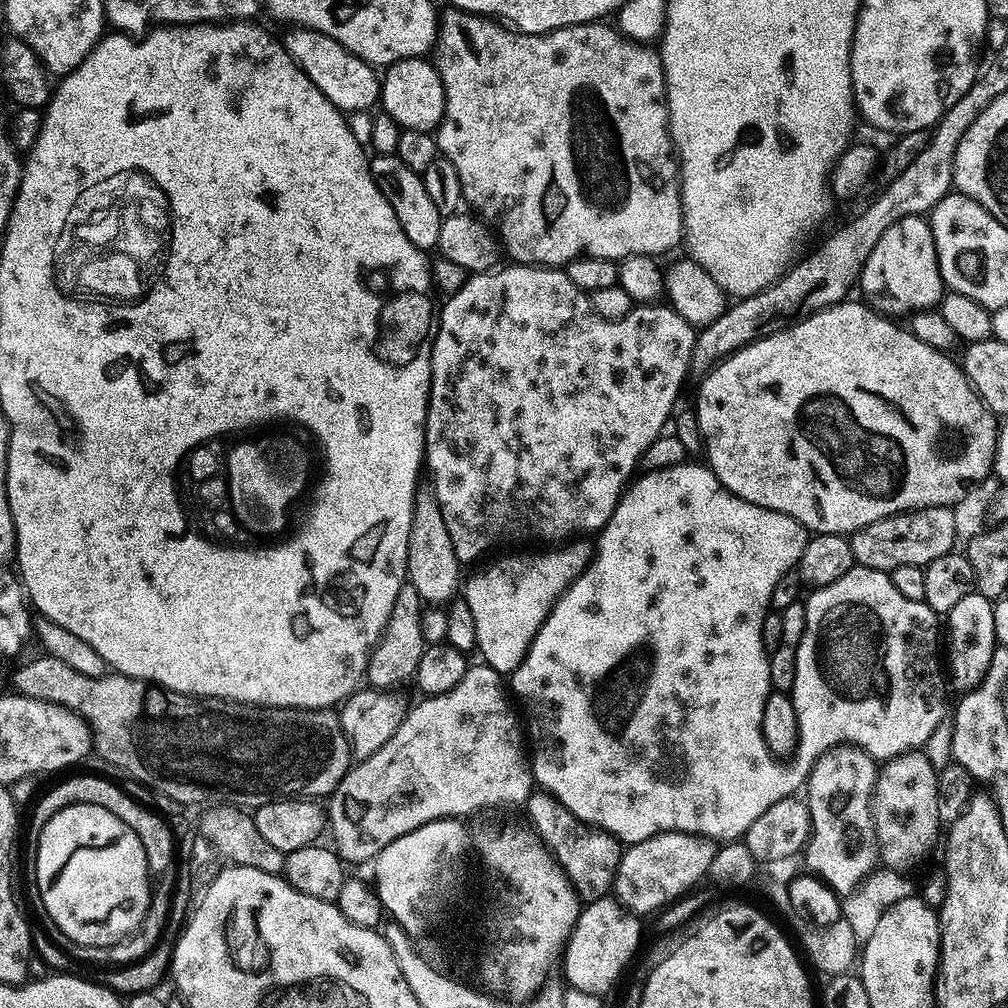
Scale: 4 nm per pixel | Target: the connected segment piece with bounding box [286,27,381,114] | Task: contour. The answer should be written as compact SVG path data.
M297 27L286 39L286 47L293 60L300 65L304 73L334 102L334 106L345 114L367 112L377 107L380 98L381 77L373 65L358 58L350 50L346 50L334 38L316 32L313 28Z

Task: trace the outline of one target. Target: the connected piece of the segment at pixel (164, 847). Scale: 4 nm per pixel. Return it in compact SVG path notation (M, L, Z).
M72 776L69 780L54 785L44 797L42 796L35 801L31 809L33 810L32 820L36 826L44 825L47 820L54 818L54 814L58 814L60 810L72 804L102 806L102 810L110 810L114 818L122 818L122 822L126 822L126 826L130 826L130 830L138 834L138 842L142 842L142 850L146 850L149 873L156 874L156 872L166 871L176 856L176 840L172 837L167 822L158 813L151 812L146 805L139 804L130 793L123 792L114 781L107 780L104 776Z

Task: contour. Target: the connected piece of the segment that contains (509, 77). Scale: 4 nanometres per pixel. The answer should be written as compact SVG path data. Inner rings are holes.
M446 7L438 16L434 43L434 63L444 87L444 116L436 129L439 155L454 162L462 182L467 207L494 229L499 243L513 256L516 264L533 266L566 266L579 256L593 256L622 261L627 256L660 258L682 240L684 209L680 203L678 160L674 155L672 134L668 131L668 94L664 86L664 63L651 43L625 36L608 22L571 24L552 32L530 34L484 14L465 12L463 8Z

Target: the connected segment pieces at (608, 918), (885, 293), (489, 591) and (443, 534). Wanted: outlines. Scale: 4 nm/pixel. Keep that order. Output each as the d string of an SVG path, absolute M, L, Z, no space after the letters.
M596 898L589 904L592 905L589 908L587 905L581 911L572 937L564 947L562 969L564 968L564 976L571 987L600 996L623 974L624 967L632 960L632 955L641 951L641 917L616 898Z
M907 216L894 222L878 238L878 246L870 250L870 258L866 258L866 266L860 271L858 288L864 291L863 299L875 311L889 318L935 309L946 295L946 285L940 273L931 223L924 216Z
M568 542L563 546L548 546L545 552L516 552L513 556L504 556L501 560L493 562L489 568L484 568L481 572L476 572L472 577L465 579L462 584L462 598L470 606L470 614L474 614L474 626L476 627L476 648L481 652L483 663L487 664L489 668L493 668L495 672L501 674L511 674L515 672L516 667L522 663L525 656L528 654L528 647L532 644L532 639L538 634L538 630L544 625L545 620L552 613L552 608L555 607L557 601L567 591L568 587L572 585L584 573L584 569L589 567L590 561L594 556L594 548L588 544L572 544L576 542Z
M421 483L417 487L412 507L407 583L412 584L414 590L418 590L421 601L432 606L444 606L457 595L458 585L462 580L460 568L462 568L462 562L454 554L454 546L450 542L446 522L442 519L442 506L438 506L436 489L431 483Z

